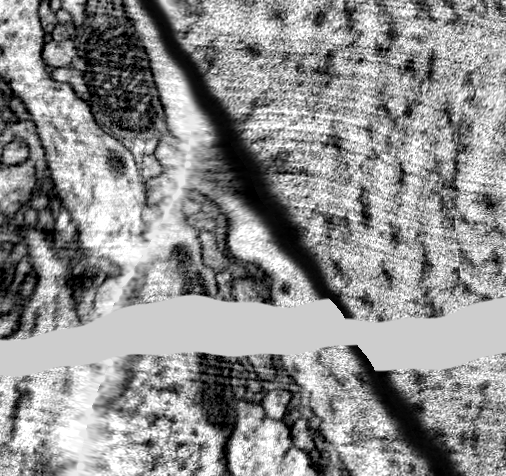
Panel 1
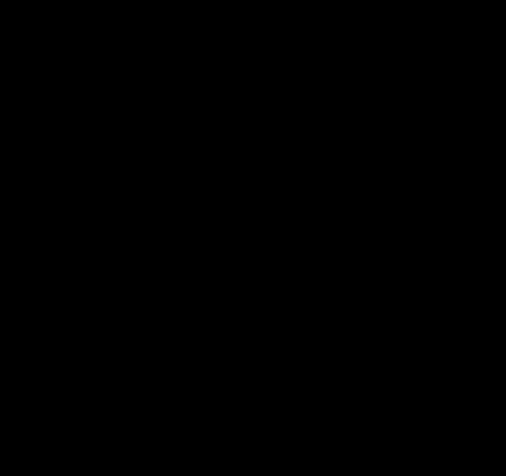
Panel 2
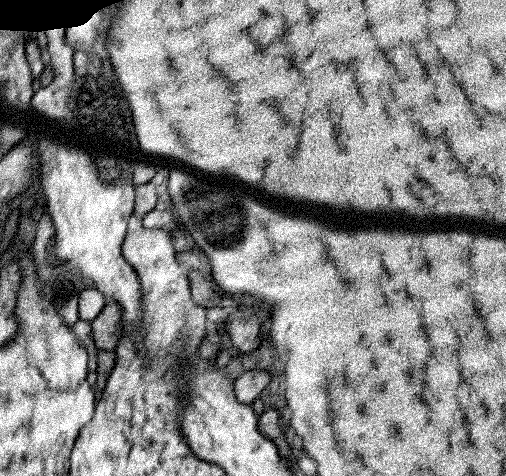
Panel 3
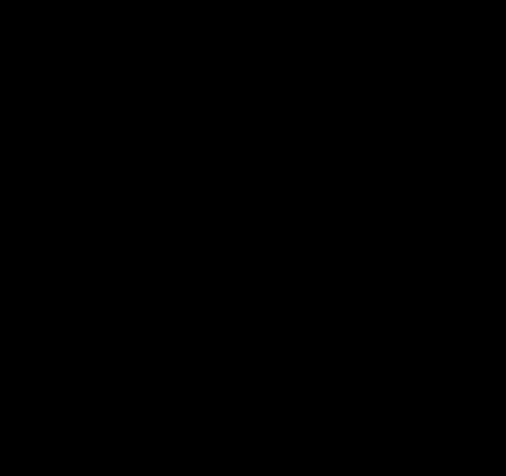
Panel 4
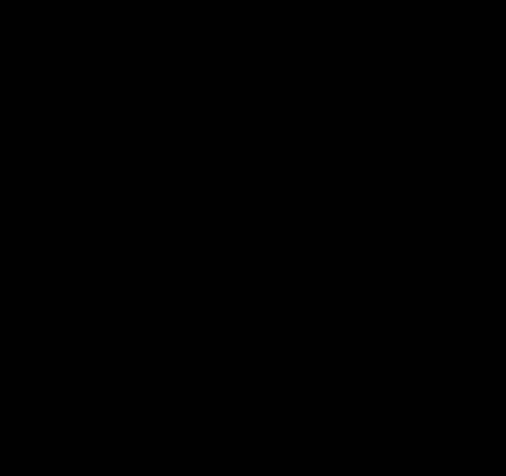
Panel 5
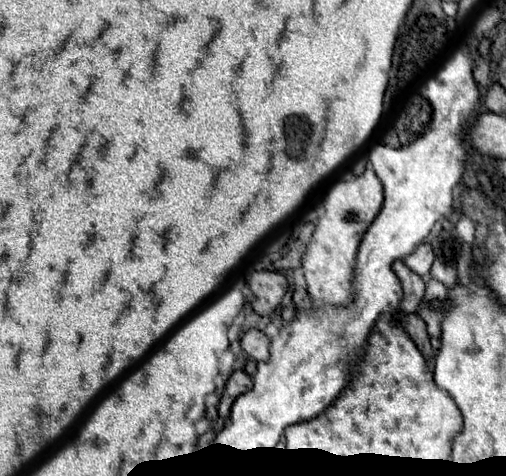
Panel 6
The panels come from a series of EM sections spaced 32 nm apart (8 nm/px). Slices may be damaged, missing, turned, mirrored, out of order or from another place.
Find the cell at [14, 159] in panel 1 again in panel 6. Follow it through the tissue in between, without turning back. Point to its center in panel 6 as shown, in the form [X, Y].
[496, 102]

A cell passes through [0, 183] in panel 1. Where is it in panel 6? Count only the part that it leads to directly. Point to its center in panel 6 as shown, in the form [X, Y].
[493, 137]

